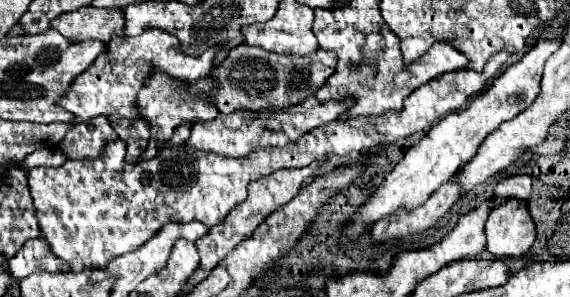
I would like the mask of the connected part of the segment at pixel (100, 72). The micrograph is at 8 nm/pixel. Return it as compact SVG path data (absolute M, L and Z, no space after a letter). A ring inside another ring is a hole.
M146 29L138 37L116 35L108 43L108 53L98 57L92 69L86 69L80 77L76 77L76 85L72 85L68 97L60 99L60 105L76 113L76 123L88 121L96 115L108 115L112 127L128 145L128 163L136 163L140 161L140 155L144 153L150 139L150 125L142 115L138 115L136 103L136 95L140 87L144 87L144 79L148 79L154 69L170 75L180 83L198 83L212 73L212 63L218 51L218 47L212 47L198 57L190 57L180 49L180 41L162 29ZM108 63L112 69L108 69Z

